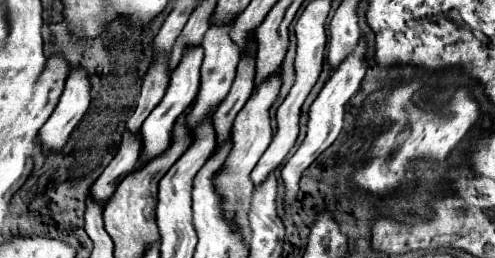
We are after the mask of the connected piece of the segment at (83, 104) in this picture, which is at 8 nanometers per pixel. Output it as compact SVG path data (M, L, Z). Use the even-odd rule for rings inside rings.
M78 67L68 75L60 103L38 133L38 141L46 151L64 147L70 131L74 131L90 107L90 89L90 73L86 69Z

